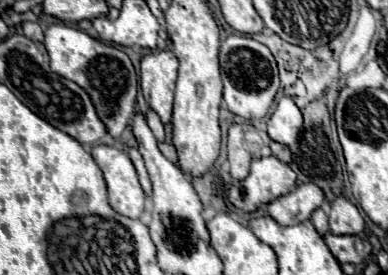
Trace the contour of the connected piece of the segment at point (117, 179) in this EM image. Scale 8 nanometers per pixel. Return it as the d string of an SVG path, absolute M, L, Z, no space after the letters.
M95 145L91 155L105 175L111 207L125 217L137 219L145 209L145 195L127 153L109 145Z

